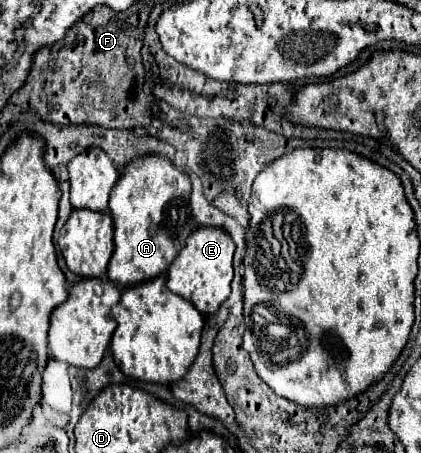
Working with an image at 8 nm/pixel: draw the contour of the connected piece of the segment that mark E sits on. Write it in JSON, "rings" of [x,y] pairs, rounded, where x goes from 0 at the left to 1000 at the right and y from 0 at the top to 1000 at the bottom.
{"rings":[[[468,503],[449,517],[439,547],[420,561],[397,600],[397,631],[416,649],[449,662],[477,693],[511,693],[511,684],[544,658],[553,618],[553,556],[558,534],[530,508]]]}

